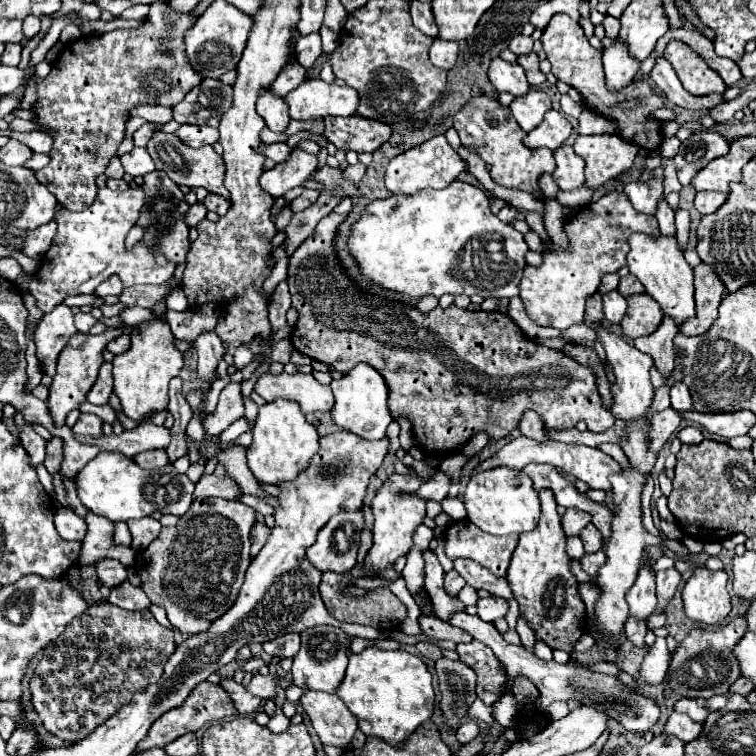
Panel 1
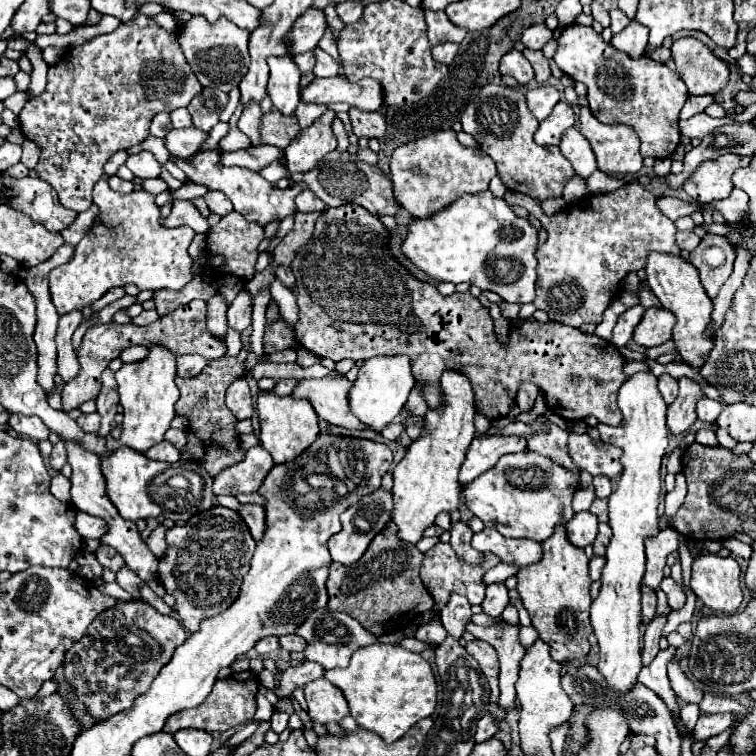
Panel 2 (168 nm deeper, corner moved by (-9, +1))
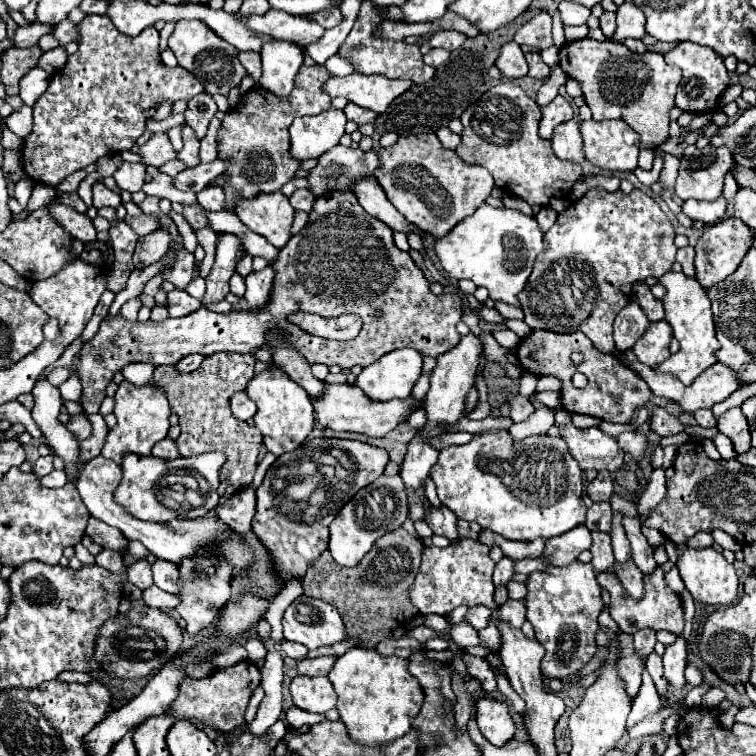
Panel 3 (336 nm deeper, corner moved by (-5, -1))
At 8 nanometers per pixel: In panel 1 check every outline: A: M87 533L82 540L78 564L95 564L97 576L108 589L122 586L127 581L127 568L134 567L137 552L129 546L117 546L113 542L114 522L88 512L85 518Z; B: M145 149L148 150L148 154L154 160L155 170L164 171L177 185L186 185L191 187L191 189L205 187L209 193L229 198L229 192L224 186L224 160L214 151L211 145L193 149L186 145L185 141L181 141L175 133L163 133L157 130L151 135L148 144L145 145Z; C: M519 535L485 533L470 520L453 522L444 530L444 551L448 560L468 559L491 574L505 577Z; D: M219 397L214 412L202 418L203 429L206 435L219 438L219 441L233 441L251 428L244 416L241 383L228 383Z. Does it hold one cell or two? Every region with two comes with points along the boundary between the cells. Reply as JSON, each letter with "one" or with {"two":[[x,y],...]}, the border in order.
{"A":{"two":[[95,564],[100,559],[108,557],[116,559],[127,567]]},"B":"one","C":"one","D":{"two":[[244,417],[241,416],[236,419],[218,437]]}}

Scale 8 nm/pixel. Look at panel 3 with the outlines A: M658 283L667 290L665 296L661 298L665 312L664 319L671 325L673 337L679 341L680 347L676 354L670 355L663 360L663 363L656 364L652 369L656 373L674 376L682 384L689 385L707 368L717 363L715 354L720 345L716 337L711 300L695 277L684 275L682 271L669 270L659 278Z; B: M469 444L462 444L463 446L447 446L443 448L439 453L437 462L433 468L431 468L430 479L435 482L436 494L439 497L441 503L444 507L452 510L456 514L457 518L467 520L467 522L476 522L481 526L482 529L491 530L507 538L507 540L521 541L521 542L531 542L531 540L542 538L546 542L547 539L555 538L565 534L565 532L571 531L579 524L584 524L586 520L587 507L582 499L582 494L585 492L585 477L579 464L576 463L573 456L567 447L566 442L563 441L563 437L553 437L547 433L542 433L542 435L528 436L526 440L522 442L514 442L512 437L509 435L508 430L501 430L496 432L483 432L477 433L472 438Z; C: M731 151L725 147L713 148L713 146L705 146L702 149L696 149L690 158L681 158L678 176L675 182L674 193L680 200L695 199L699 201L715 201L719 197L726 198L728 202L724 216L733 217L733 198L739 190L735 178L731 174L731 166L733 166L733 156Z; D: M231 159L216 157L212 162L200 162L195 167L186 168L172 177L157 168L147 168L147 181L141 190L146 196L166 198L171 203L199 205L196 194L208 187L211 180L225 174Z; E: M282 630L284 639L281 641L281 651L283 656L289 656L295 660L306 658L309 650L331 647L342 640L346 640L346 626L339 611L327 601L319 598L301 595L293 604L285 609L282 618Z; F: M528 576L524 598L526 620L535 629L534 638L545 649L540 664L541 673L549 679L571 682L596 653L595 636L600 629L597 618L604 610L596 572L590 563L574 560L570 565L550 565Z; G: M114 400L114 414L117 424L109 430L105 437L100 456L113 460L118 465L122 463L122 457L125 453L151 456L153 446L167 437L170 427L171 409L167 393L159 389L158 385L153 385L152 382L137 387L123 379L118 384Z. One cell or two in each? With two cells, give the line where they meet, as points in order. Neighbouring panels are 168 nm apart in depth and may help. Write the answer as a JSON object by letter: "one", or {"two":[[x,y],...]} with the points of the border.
{"A":"one","B":"one","C":{"two":[[730,167],[724,174],[722,195]]},"D":{"two":[[173,177],[172,182],[179,189],[192,191],[195,194]]},"E":{"two":[[284,639],[301,643],[308,650]]},"F":"one","G":"one"}

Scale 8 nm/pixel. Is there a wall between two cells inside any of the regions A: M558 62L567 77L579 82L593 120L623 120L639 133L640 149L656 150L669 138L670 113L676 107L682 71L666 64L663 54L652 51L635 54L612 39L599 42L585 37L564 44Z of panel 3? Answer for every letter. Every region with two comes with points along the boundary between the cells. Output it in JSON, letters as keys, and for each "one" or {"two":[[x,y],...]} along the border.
{"A":"one"}

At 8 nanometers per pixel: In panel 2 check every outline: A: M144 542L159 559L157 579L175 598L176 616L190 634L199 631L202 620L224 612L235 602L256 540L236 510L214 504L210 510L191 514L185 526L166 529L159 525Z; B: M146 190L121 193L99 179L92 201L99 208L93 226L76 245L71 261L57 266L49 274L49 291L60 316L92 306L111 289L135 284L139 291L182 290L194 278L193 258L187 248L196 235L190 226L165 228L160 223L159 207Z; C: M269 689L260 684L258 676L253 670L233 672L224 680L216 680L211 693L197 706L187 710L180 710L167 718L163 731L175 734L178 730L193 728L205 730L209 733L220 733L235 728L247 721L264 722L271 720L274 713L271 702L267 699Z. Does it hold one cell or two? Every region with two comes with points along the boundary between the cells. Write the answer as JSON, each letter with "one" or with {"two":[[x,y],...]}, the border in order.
{"A":{"two":[[166,529],[164,533],[165,554],[159,559]]},"B":"one","C":{"two":[[260,684],[254,695],[255,712],[251,716],[251,720]]}}

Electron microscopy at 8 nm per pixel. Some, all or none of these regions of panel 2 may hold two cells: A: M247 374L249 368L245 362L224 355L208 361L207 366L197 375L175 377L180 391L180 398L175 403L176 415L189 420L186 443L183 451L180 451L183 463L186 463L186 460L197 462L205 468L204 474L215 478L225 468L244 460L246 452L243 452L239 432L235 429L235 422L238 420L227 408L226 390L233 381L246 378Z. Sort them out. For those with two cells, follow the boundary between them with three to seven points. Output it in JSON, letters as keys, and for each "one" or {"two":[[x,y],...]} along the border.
{"A":"one"}

